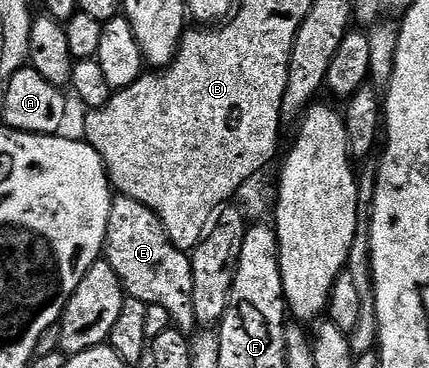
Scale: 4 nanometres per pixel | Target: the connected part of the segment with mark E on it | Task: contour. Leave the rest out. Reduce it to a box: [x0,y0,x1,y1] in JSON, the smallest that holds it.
[104,197,196,332]

